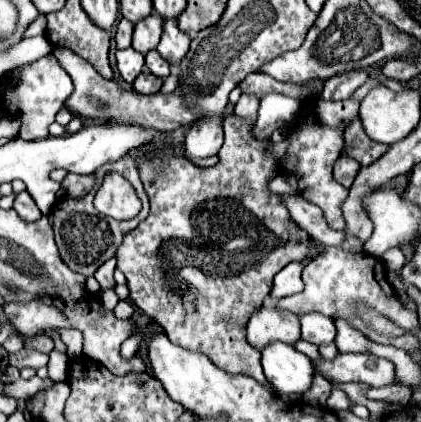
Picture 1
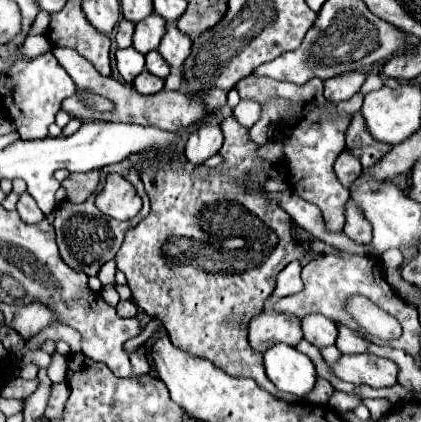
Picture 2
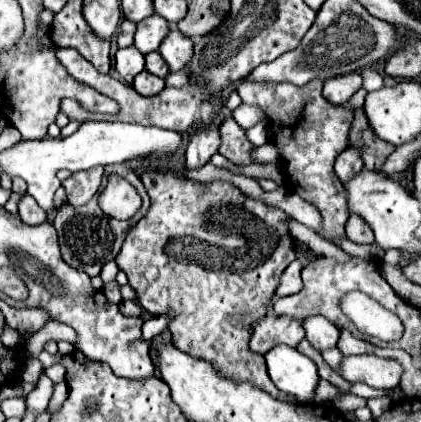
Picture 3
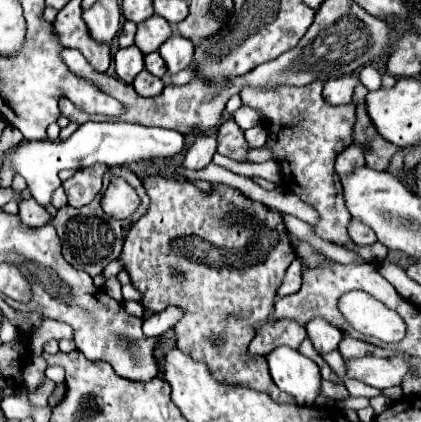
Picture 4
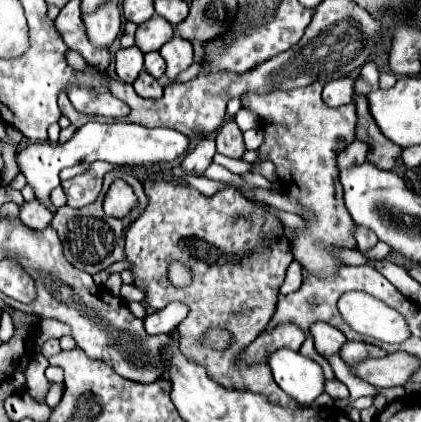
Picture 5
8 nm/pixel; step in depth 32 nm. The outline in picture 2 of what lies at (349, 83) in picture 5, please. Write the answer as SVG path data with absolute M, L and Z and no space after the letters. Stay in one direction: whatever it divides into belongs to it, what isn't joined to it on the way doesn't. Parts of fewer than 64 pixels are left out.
M346 72L346 74L334 76L334 78L324 82L324 96L330 102L348 100L348 98L352 98L360 90L364 80L366 80L364 72Z

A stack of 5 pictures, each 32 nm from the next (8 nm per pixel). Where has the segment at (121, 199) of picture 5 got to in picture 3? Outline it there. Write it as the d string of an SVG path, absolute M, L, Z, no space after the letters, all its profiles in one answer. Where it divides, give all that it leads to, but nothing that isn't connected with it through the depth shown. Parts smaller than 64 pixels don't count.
M110 174L104 192L98 196L98 206L110 218L130 220L142 206L142 200L130 182L118 174Z

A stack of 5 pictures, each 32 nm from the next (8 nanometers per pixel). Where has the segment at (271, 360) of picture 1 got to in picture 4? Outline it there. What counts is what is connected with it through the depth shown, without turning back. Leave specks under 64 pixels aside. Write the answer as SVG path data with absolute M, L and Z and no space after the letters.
M288 346L274 348L266 360L270 366L270 376L282 392L294 396L298 404L314 404L322 380L316 362Z

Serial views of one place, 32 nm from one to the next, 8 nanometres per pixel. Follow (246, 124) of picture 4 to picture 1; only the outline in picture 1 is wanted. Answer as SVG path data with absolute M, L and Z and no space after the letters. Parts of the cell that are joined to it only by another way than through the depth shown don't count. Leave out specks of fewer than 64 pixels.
M242 94L240 100L236 102L234 112L236 112L238 116L242 116L244 120L254 122L254 120L256 120L256 112L258 112L258 100L256 100L256 96L252 96L252 94Z

